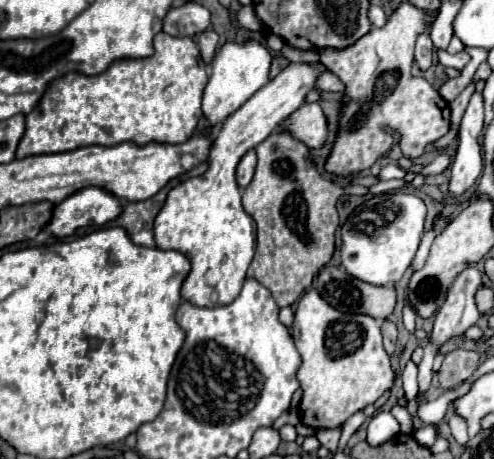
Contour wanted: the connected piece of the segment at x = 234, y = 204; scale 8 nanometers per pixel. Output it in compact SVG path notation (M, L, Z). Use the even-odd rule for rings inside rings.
M291 62L283 68L221 126L211 148L209 170L199 178L185 180L169 192L165 206L155 218L155 242L157 248L171 248L189 258L191 272L181 288L181 296L193 306L225 306L239 296L255 254L257 230L255 220L241 206L235 168L245 152L261 144L287 116L305 104L305 96L315 88L315 82L323 72L327 72L327 68L321 62Z

